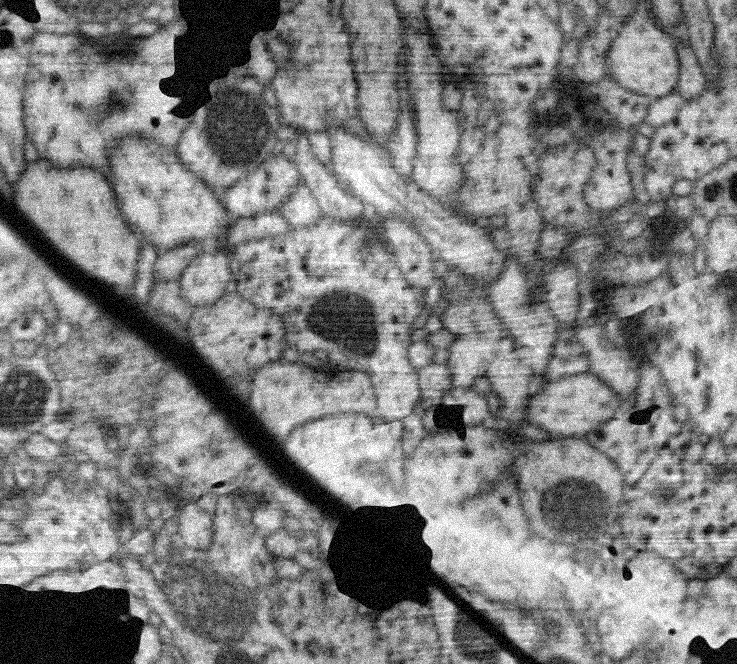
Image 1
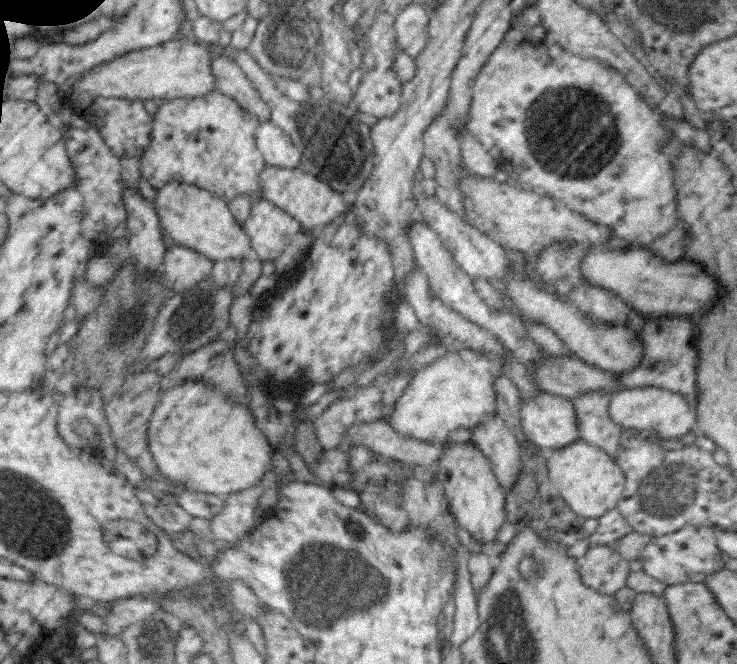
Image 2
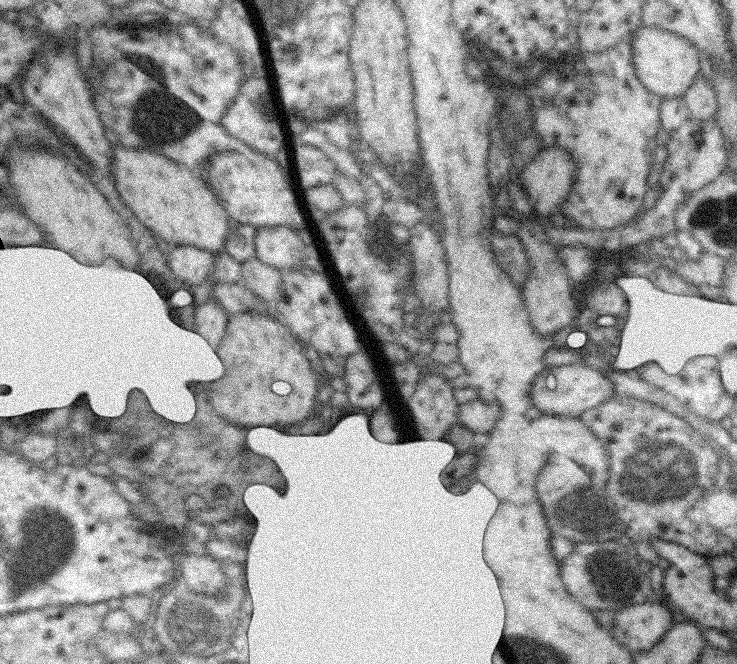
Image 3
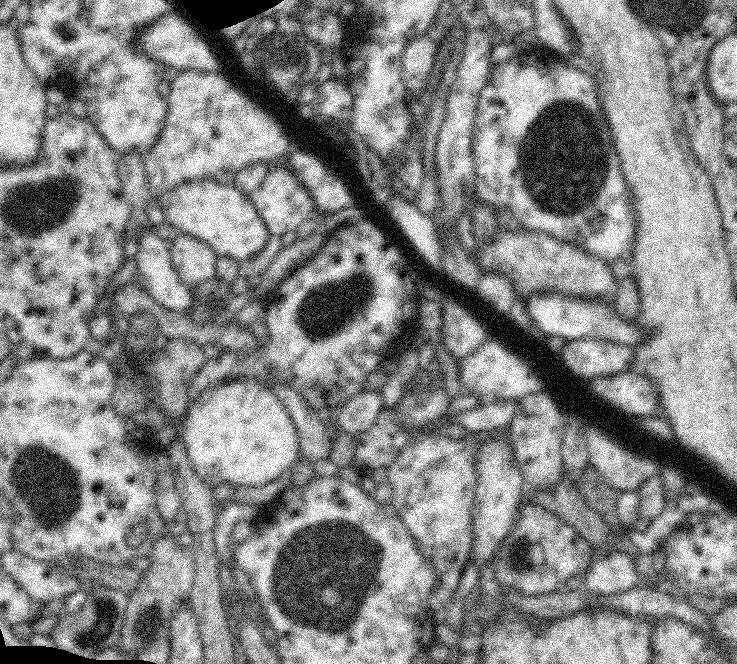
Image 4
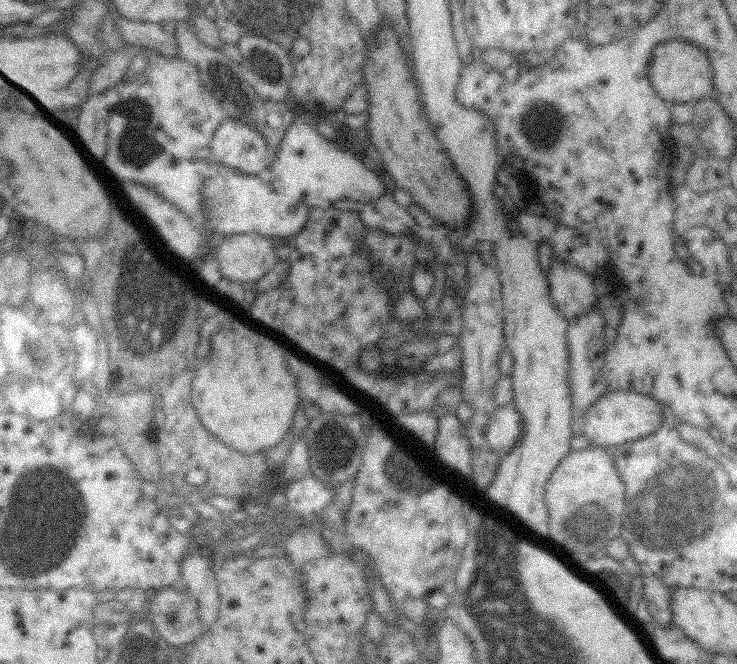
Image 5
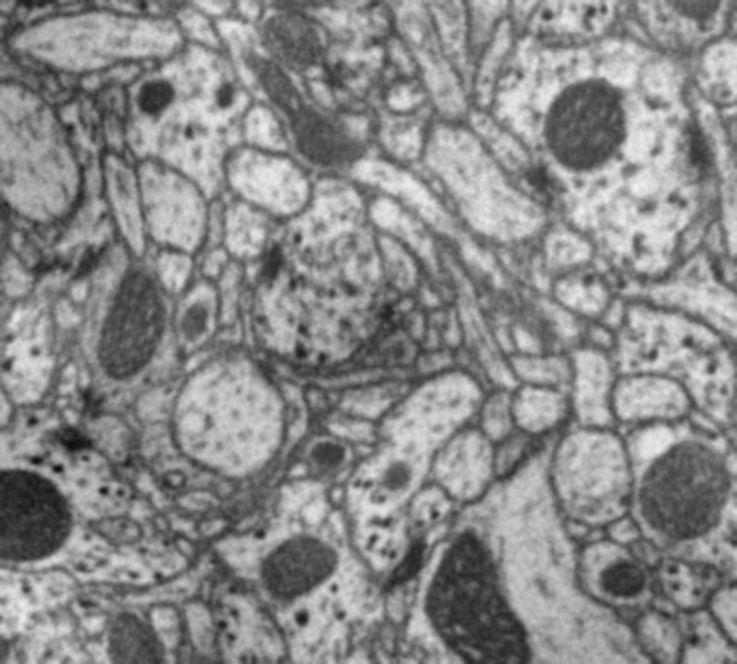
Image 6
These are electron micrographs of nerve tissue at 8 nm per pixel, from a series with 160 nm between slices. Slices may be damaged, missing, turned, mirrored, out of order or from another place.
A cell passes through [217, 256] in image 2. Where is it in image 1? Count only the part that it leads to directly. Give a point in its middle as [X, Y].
[73, 225]

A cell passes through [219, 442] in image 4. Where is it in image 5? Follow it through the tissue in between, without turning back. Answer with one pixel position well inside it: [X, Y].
[242, 390]

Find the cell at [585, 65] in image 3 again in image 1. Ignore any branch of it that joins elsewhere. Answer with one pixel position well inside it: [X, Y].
[603, 115]

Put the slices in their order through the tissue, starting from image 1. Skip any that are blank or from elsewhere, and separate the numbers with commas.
1, 3, 5, 6, 2, 4

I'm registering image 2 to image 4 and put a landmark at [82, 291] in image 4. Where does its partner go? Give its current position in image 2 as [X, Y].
[71, 296]

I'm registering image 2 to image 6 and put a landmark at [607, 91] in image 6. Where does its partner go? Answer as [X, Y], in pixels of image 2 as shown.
[582, 96]

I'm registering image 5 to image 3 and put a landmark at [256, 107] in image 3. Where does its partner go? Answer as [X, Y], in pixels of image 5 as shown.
[232, 124]

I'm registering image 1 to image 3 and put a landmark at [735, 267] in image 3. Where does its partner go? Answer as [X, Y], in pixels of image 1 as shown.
[733, 247]

